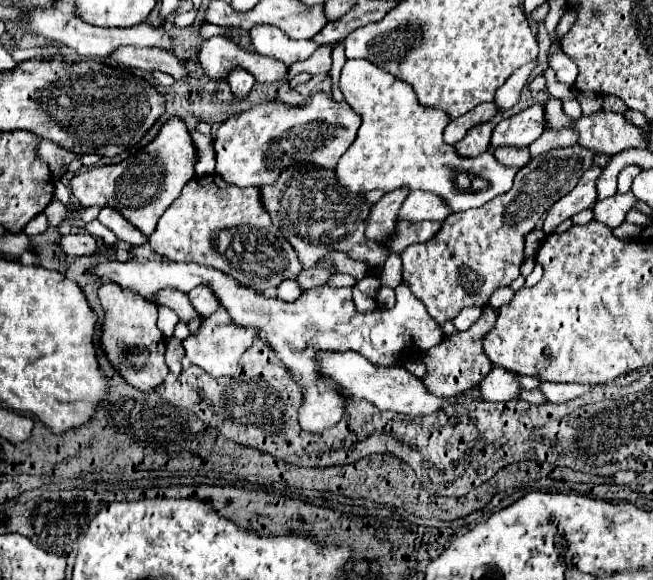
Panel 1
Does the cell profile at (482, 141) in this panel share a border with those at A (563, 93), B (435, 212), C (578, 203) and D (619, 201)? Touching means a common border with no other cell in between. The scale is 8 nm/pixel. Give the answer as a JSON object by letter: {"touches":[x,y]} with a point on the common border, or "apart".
{"A":"apart","B":"apart","C":"apart","D":"apart"}

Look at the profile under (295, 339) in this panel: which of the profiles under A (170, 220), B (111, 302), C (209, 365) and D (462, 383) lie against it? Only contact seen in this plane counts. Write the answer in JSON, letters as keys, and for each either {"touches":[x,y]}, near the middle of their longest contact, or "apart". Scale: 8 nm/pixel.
{"A":{"touches":[221,272]},"B":{"touches":[127,289]},"C":{"touches":[237,323]},"D":{"touches":[432,346]}}

